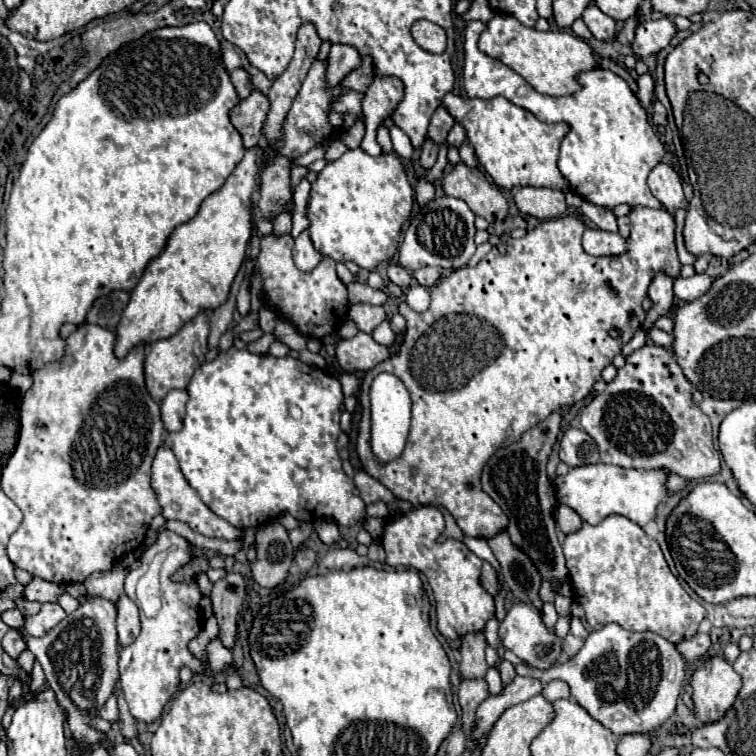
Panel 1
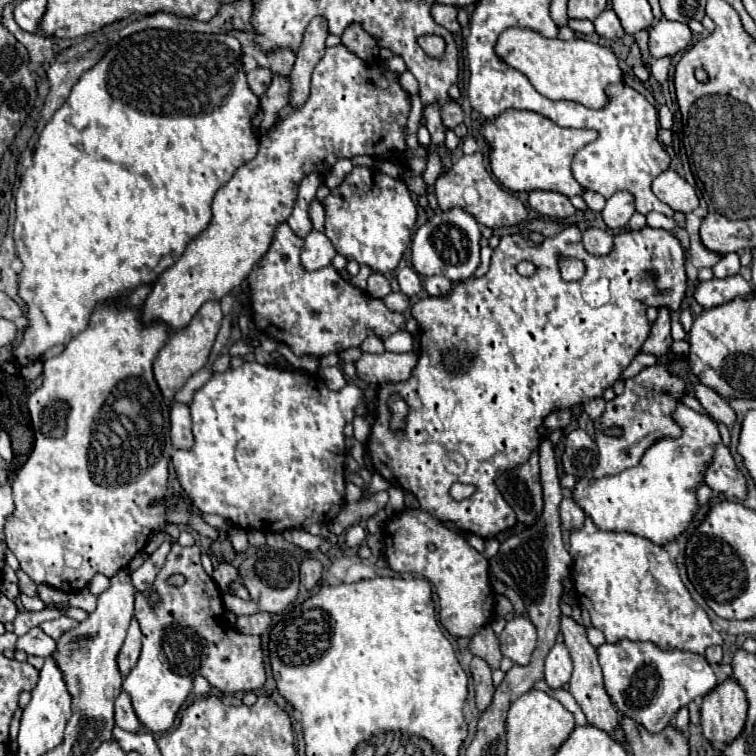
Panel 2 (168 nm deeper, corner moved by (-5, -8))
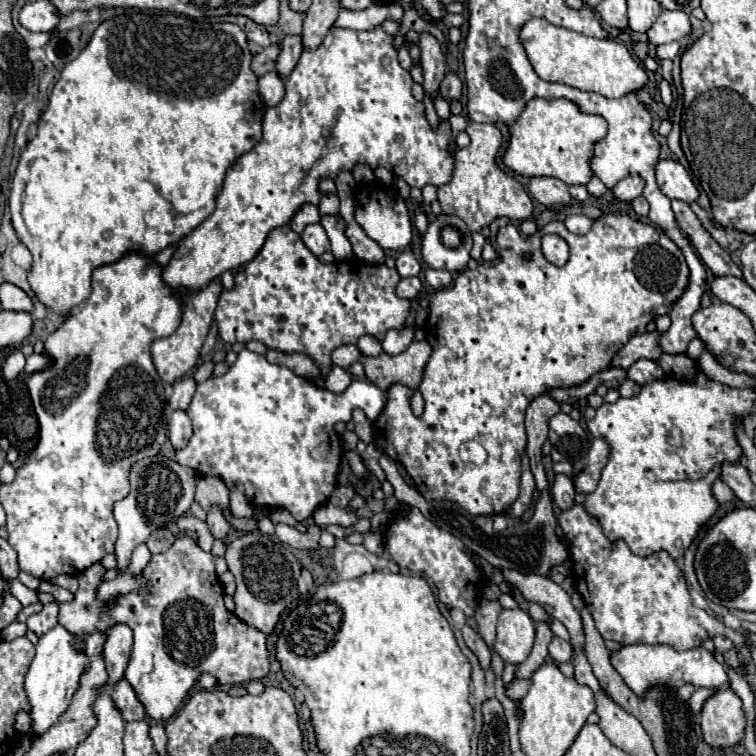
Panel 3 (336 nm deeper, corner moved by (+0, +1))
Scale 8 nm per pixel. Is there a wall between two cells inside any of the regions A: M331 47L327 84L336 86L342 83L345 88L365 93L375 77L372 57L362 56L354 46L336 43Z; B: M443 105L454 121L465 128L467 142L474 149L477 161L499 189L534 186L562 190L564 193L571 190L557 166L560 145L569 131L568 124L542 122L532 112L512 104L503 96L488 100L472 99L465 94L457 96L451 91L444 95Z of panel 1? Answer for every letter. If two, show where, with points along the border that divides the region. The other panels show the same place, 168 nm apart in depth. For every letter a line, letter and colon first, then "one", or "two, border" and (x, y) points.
A: two, border (363, 56), (359, 66), (352, 69), (340, 82)
B: one

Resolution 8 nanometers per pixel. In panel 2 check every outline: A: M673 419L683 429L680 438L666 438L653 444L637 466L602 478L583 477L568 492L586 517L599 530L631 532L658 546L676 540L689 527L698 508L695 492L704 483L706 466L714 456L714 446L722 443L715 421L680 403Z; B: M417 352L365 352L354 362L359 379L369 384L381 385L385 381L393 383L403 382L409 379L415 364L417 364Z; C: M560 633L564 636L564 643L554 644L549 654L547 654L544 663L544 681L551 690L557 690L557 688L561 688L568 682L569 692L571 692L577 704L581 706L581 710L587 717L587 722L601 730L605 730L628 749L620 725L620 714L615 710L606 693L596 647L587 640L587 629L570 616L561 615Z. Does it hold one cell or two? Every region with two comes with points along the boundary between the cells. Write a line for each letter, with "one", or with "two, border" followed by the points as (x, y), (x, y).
A: one
B: one
C: two, border (564, 642), (572, 662), (569, 682)

